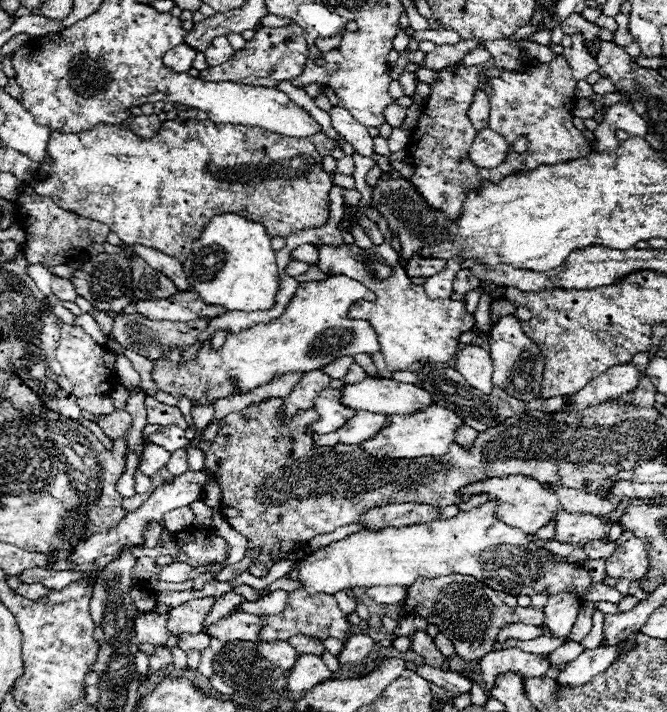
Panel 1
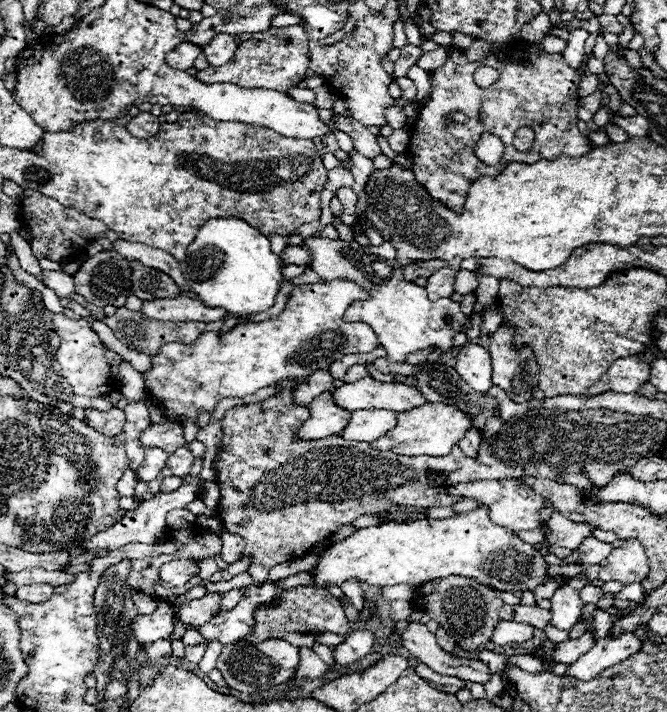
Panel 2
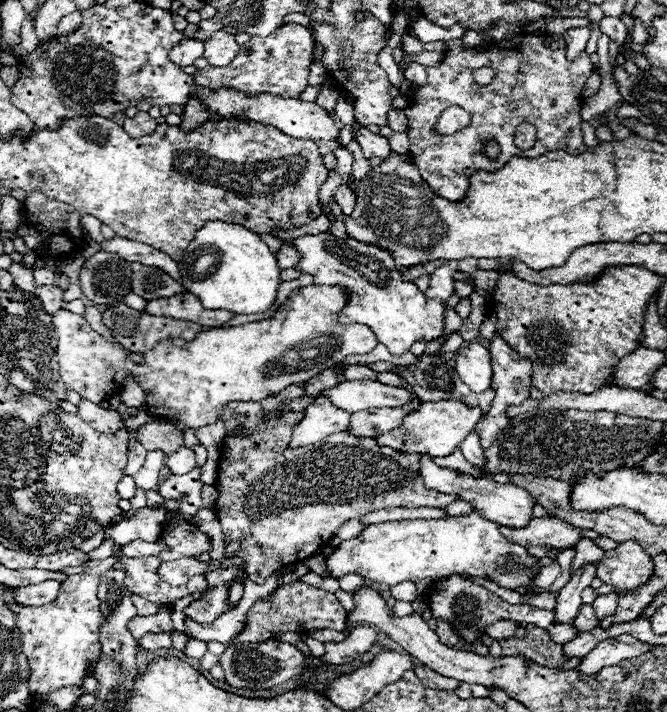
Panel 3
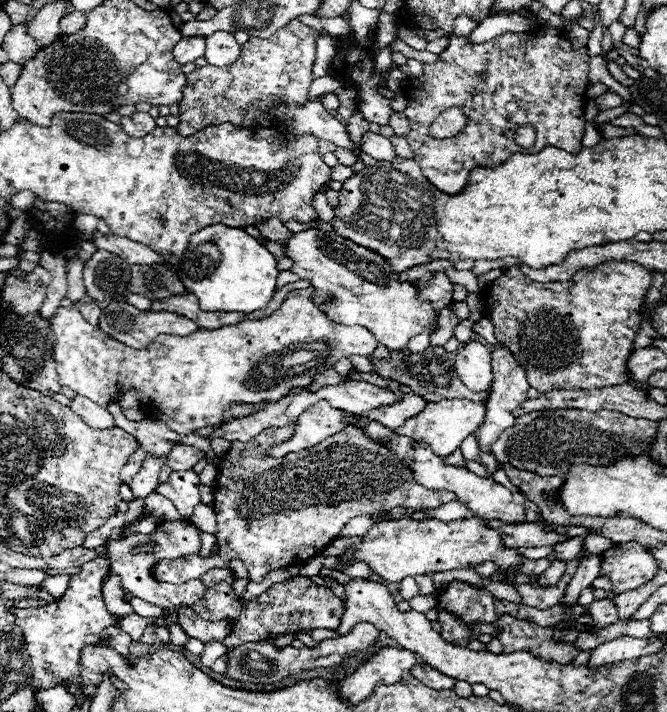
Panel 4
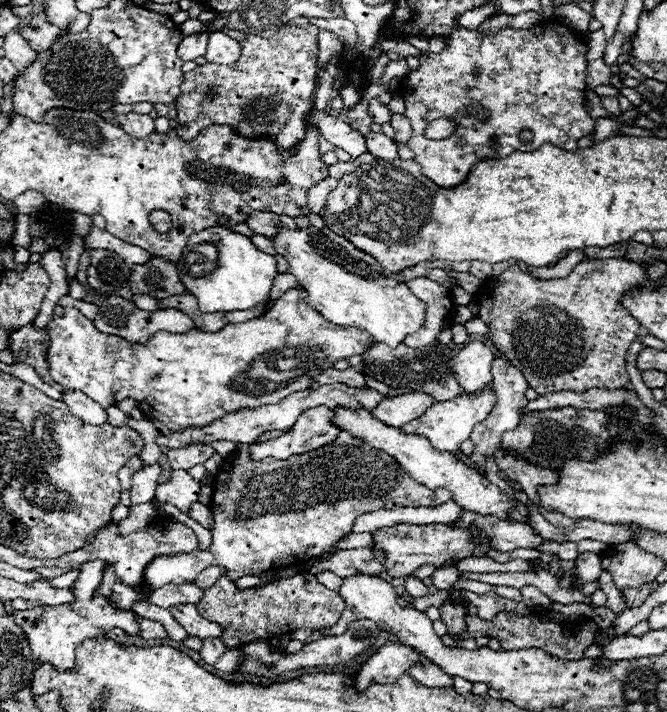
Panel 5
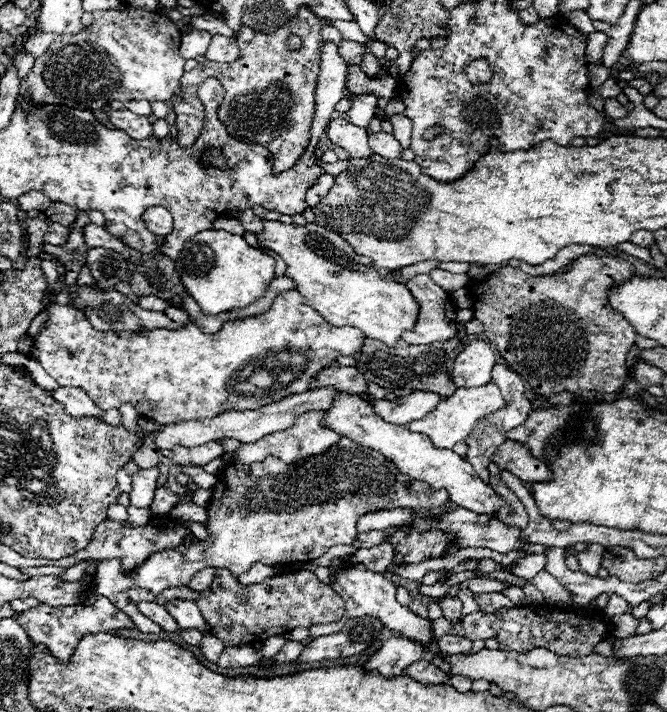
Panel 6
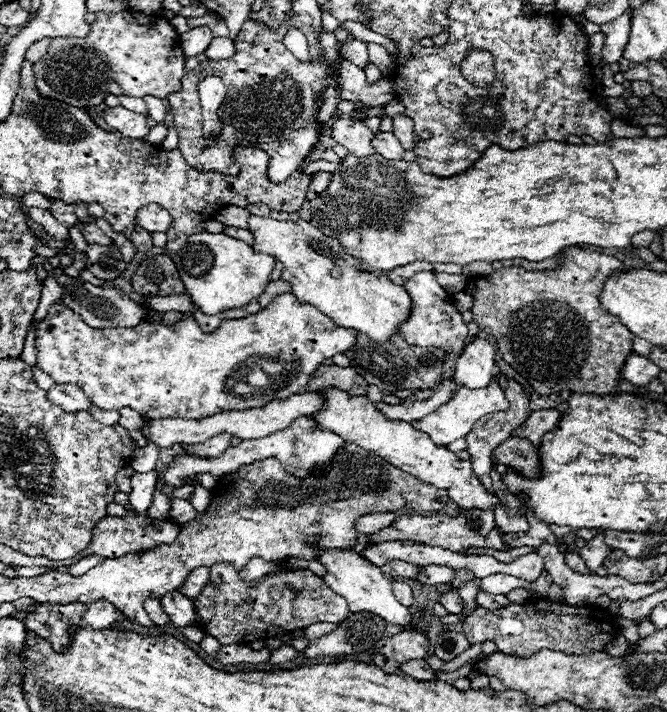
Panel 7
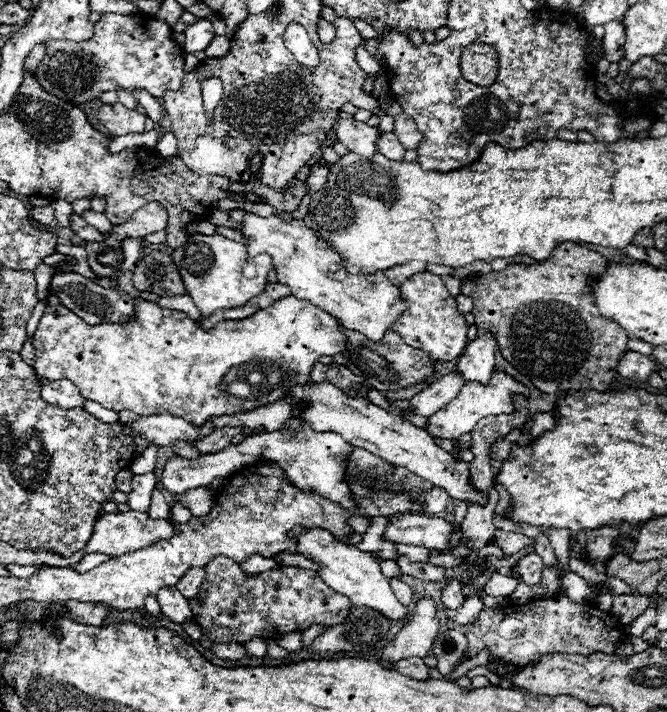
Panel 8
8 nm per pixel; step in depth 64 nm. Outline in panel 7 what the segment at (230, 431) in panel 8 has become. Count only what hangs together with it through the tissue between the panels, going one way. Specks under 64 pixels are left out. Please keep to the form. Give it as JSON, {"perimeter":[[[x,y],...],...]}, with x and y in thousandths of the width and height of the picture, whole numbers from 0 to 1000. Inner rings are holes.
{"perimeter":[[[330,610],[297,626],[276,626],[276,638],[294,640],[294,643],[327,643],[333,635],[342,632],[345,615],[348,615],[345,610]]]}

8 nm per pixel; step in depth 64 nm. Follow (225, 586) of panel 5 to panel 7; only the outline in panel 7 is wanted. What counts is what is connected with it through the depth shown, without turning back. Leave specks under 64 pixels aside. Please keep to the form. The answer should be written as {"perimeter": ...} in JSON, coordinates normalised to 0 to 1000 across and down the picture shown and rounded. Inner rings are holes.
{"perimeter":[[[348,792],[315,795],[315,817],[303,834],[291,840],[291,851],[303,868],[303,885],[336,907],[420,896],[474,874],[507,876],[522,862],[519,843],[501,834],[489,817],[465,801],[414,803],[384,817],[366,817]]]}

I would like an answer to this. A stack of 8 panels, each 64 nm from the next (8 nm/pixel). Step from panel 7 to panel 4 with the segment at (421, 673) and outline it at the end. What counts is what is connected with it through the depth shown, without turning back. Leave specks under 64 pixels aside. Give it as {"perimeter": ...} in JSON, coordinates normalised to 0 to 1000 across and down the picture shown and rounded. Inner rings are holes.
{"perimeter":[[[627,933],[627,935],[621,935],[621,941],[615,941],[615,944],[618,944],[621,952],[627,952],[633,961],[639,961],[642,966],[651,966],[651,969],[681,966],[681,961],[684,961],[681,952],[660,947],[657,941],[651,941],[651,938],[642,935],[642,933]]]}

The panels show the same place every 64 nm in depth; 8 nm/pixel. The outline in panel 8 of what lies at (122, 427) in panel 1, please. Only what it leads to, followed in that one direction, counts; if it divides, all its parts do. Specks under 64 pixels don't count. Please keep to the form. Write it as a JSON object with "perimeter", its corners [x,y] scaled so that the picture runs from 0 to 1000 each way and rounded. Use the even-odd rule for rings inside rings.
{"perimeter":[[[75,534],[69,542],[63,542],[63,559],[81,570],[93,573],[123,573],[126,559],[120,548],[105,534]]]}

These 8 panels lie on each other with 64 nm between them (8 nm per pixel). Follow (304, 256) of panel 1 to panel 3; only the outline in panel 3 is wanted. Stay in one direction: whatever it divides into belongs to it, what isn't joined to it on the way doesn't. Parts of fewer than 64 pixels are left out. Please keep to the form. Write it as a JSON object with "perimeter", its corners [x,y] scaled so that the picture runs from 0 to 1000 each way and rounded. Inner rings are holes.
{"perimeter":[[[426,340],[426,343],[423,343],[423,348],[420,348],[420,354],[414,357],[414,362],[420,376],[438,376],[438,374],[444,374],[444,371],[447,371],[450,357],[447,357],[447,351],[441,351],[441,346],[438,346],[438,343]]]}

